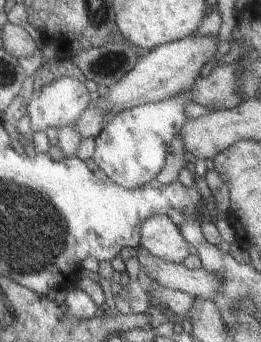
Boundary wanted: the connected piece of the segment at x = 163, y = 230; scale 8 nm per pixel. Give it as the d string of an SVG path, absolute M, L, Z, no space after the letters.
M168 216L146 218L138 233L138 247L166 263L179 264L188 255L188 244Z

